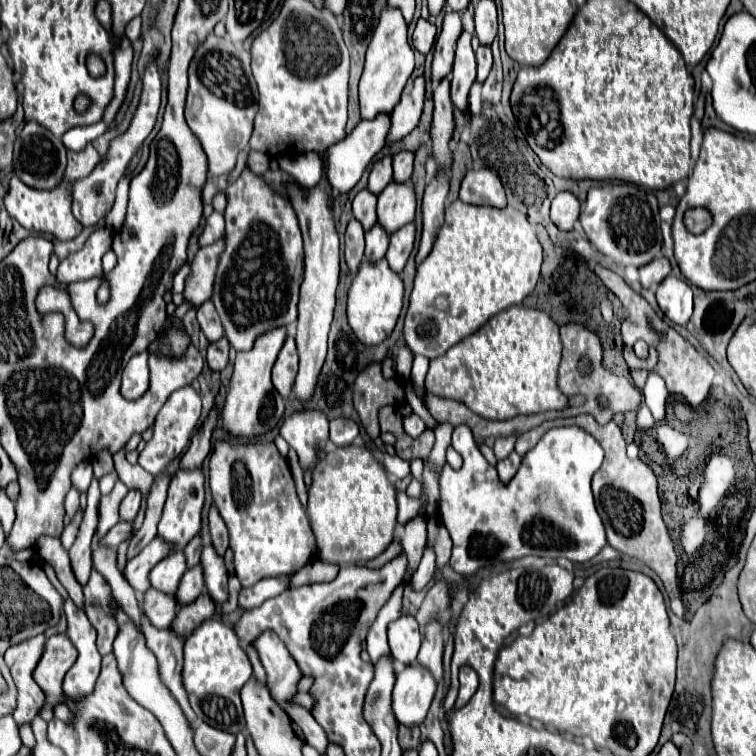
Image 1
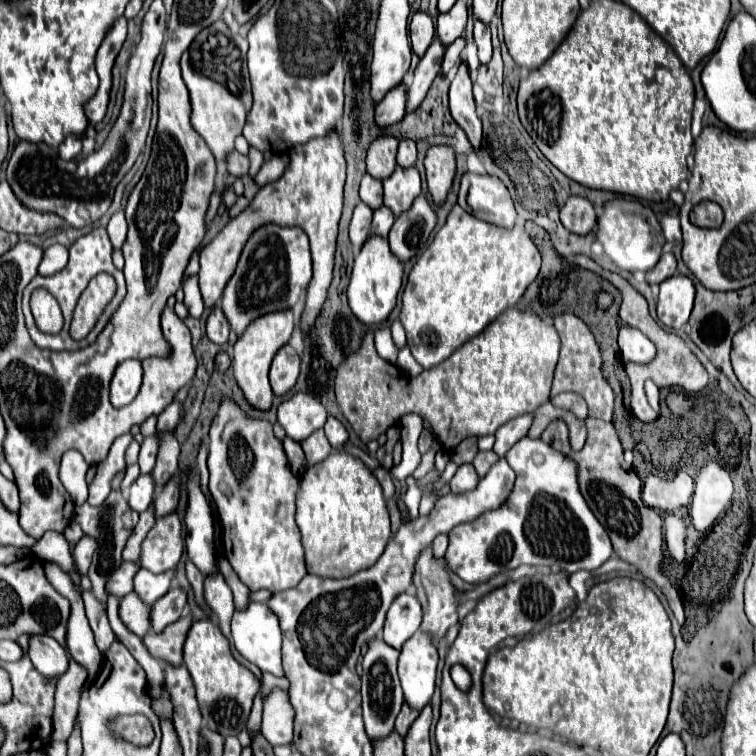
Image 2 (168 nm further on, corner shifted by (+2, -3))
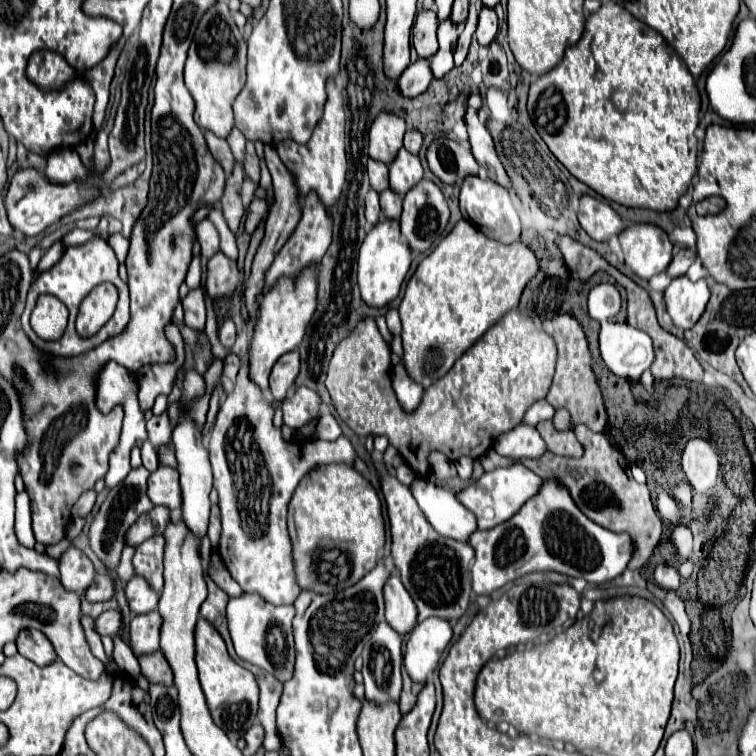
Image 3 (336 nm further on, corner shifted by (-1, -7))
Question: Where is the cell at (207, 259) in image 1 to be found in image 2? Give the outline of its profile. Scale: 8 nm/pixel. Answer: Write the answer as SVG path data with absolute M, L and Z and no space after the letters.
M330 134L326 138L314 138L298 148L290 150L290 166L284 176L276 182L270 182L258 190L254 200L246 210L242 210L236 218L232 218L218 236L202 246L200 250L200 292L206 308L212 308L222 296L222 288L226 280L234 274L234 264L238 262L238 252L242 252L242 244L246 236L254 232L254 228L274 222L280 226L300 226L310 236L314 276L306 292L306 306L300 318L300 332L310 332L322 306L326 302L326 292L332 284L334 270L334 250L336 250L336 234L342 206L342 188L346 180L346 162L342 154L342 142L338 134Z

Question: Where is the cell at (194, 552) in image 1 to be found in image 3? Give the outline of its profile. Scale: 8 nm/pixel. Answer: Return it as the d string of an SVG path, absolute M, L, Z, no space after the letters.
M207 578L207 588L209 588L209 596L201 604L201 616L205 620L209 620L217 628L217 632L223 636L223 640L229 644L231 636L227 630L227 618L225 618L225 608L227 608L229 596L211 578Z

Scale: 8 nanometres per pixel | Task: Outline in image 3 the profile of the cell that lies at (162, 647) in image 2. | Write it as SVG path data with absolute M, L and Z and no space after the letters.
M153 652L149 656L139 656L139 666L141 674L147 678L151 684L173 684L173 672L169 672L169 664L165 664L165 658L159 652Z

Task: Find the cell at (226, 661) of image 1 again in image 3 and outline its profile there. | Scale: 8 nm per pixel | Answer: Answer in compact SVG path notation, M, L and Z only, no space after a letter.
M199 618L195 628L195 644L197 644L197 668L199 668L199 682L203 686L209 712L213 716L213 722L229 736L233 744L251 728L255 716L257 716L257 702L259 702L259 686L255 682L255 676L239 666L227 652L225 642L221 634L205 620Z

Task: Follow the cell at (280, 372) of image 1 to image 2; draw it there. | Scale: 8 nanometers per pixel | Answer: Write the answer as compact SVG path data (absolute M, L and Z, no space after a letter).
M290 344L282 346L270 366L270 384L272 384L274 394L282 396L290 392L296 384L298 372L300 372L300 358L296 350Z

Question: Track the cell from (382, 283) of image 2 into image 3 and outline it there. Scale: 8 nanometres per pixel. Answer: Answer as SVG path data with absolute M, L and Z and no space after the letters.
M383 218L367 232L367 236L361 244L361 250L359 250L357 266L359 266L361 296L369 306L381 308L381 306L389 304L399 294L399 288L401 288L401 284L407 276L407 270L411 266L411 248L399 232L399 220Z

